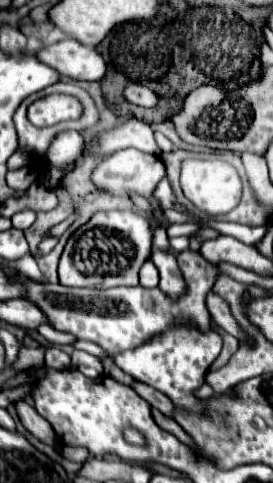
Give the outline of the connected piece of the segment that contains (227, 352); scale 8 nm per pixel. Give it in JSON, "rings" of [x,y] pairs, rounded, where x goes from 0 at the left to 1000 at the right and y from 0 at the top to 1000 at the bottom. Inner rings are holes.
{"rings":[[[791,683],[813,700],[821,700],[821,720],[813,720],[813,729],[806,729],[806,737],[784,745],[784,754],[777,754],[777,766],[784,762],[806,762],[806,758],[821,758],[835,745],[842,745],[842,737],[872,725],[872,704],[857,700],[857,696],[842,696],[842,692],[828,692],[821,683]]]}

